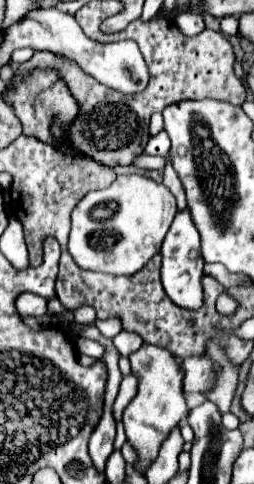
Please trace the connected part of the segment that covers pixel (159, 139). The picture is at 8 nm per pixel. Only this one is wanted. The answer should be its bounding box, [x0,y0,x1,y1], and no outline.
[146,130,170,156]

